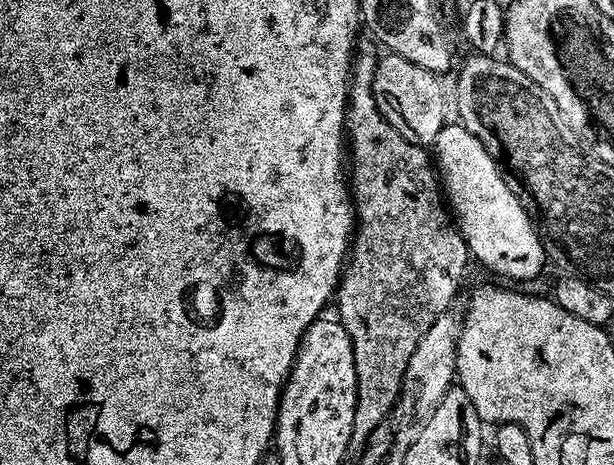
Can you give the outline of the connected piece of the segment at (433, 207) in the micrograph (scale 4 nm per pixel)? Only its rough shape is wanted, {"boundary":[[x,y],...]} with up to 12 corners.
{"boundary":[[354,48],[344,120],[354,234],[336,288],[352,442],[393,414],[468,247],[425,148]]}

